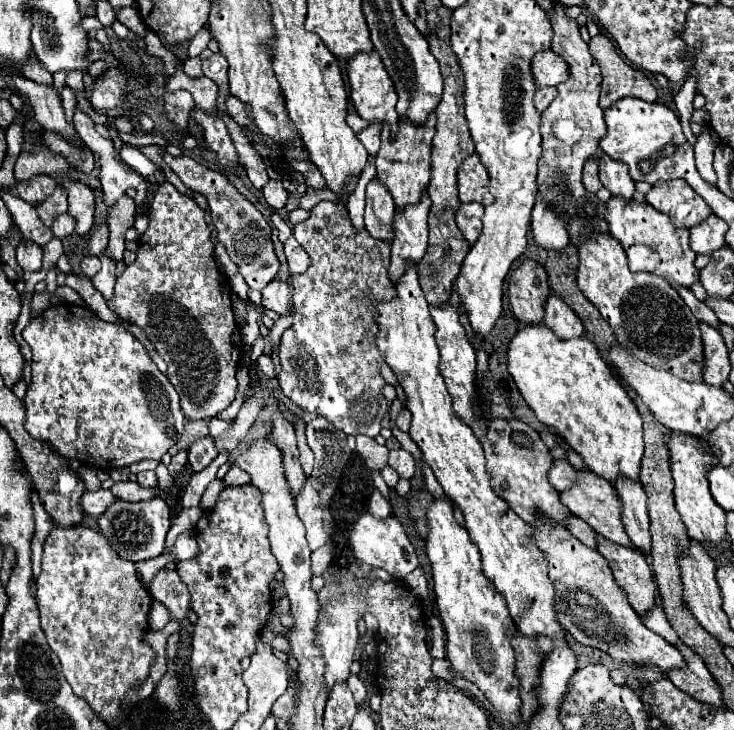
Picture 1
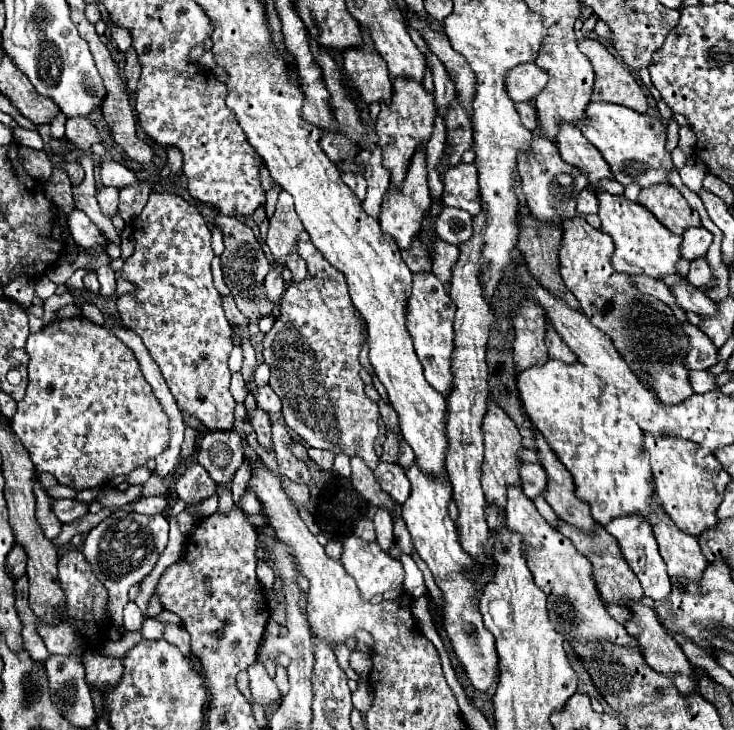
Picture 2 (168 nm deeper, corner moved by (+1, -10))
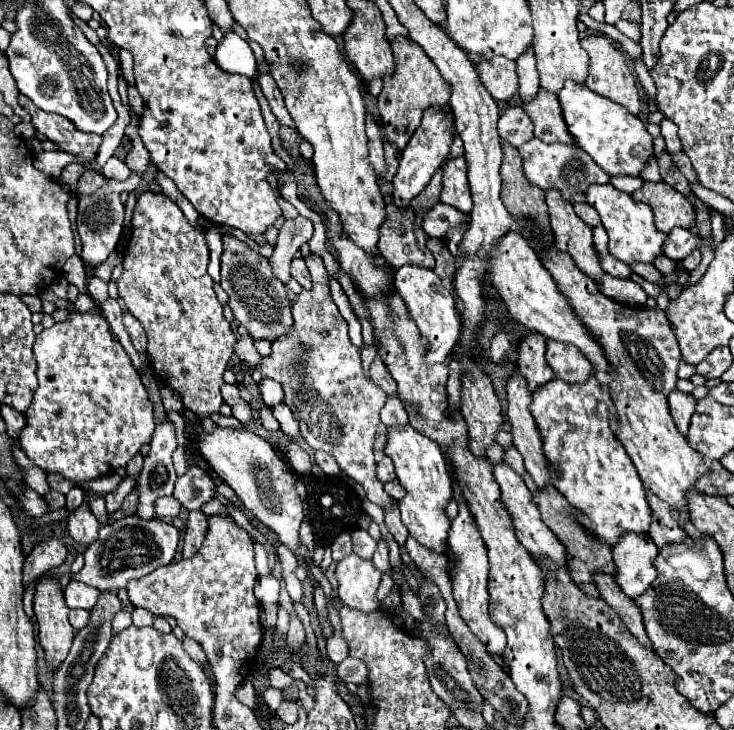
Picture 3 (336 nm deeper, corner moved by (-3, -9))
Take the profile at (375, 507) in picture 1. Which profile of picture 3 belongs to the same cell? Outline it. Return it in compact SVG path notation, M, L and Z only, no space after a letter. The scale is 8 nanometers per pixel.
M355 529L351 533L351 537L353 537L353 551L359 553L361 557L369 559L373 555L373 551L377 549L377 541L365 529Z

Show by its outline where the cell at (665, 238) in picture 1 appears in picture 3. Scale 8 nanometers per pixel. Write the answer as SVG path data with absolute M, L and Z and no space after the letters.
M611 183L591 185L587 189L587 203L599 213L601 223L609 235L609 253L615 259L633 265L633 263L653 263L657 257L663 255L667 235L655 227L651 207L647 207L645 203L637 203L631 195L615 189Z

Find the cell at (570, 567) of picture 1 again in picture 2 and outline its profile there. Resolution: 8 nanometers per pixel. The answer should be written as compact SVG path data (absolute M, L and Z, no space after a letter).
M507 486L507 526L511 530L523 534L523 552L527 558L527 566L535 578L535 584L547 594L547 610L549 620L555 624L557 632L565 634L569 640L591 642L591 640L607 640L613 644L631 644L637 646L635 638L631 638L623 624L615 622L603 606L603 600L595 588L591 562L585 556L579 556L569 538L559 534L549 522L537 512L533 500L529 500L517 486Z

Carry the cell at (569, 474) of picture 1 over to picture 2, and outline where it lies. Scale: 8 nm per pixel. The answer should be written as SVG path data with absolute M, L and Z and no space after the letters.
M523 462L519 466L519 478L523 482L521 490L527 498L535 498L537 494L543 492L545 488L545 470L539 466L539 464L529 464L529 462Z

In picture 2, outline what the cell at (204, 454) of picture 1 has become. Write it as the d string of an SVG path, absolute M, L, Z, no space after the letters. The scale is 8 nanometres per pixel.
M193 464L177 480L175 492L189 506L189 504L197 504L197 502L203 502L203 500L215 496L217 486L211 480L211 476L207 474L207 470L203 470L203 466Z

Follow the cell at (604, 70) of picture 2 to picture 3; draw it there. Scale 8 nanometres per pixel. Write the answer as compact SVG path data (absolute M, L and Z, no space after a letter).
M591 35L591 37L583 37L581 39L581 47L589 53L589 77L587 77L587 87L591 91L595 91L597 95L603 95L623 107L627 107L633 115L639 115L641 111L641 99L639 99L639 91L637 91L637 81L635 75L631 73L623 53L611 43L611 39L607 37L599 37L599 35Z

